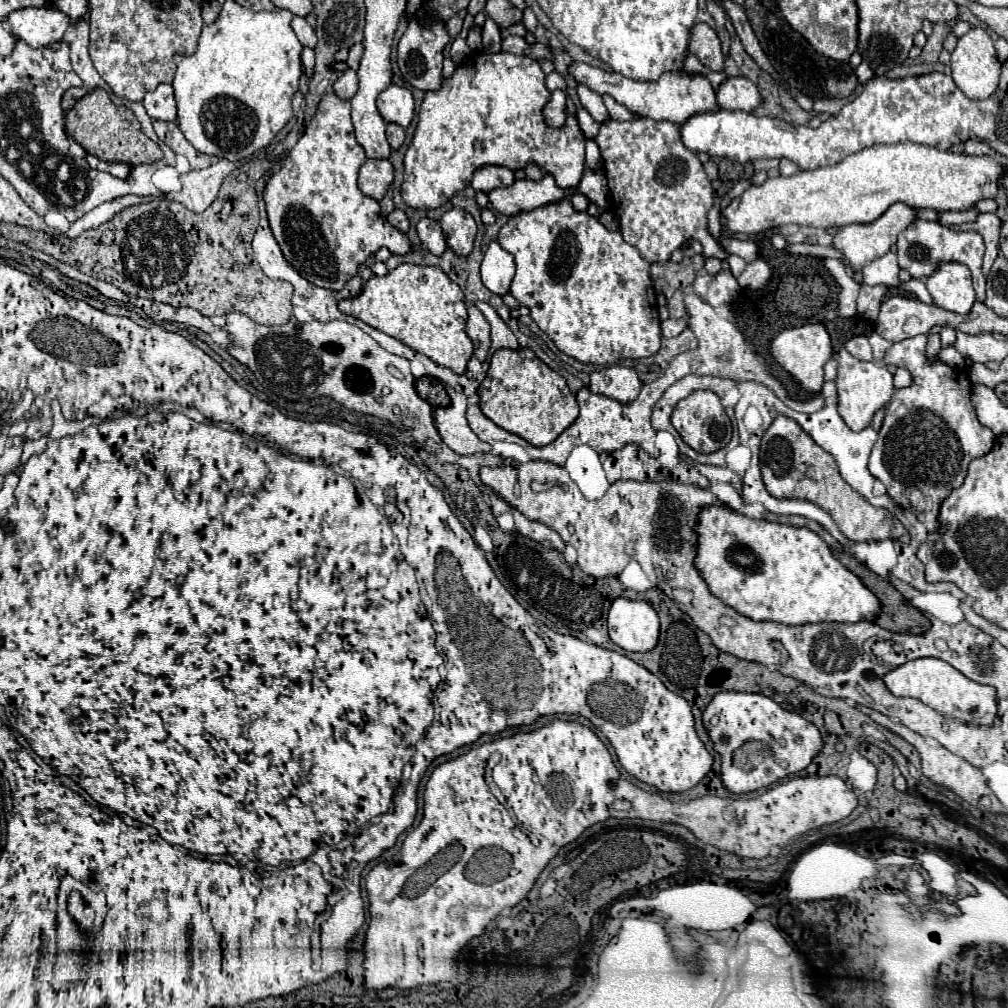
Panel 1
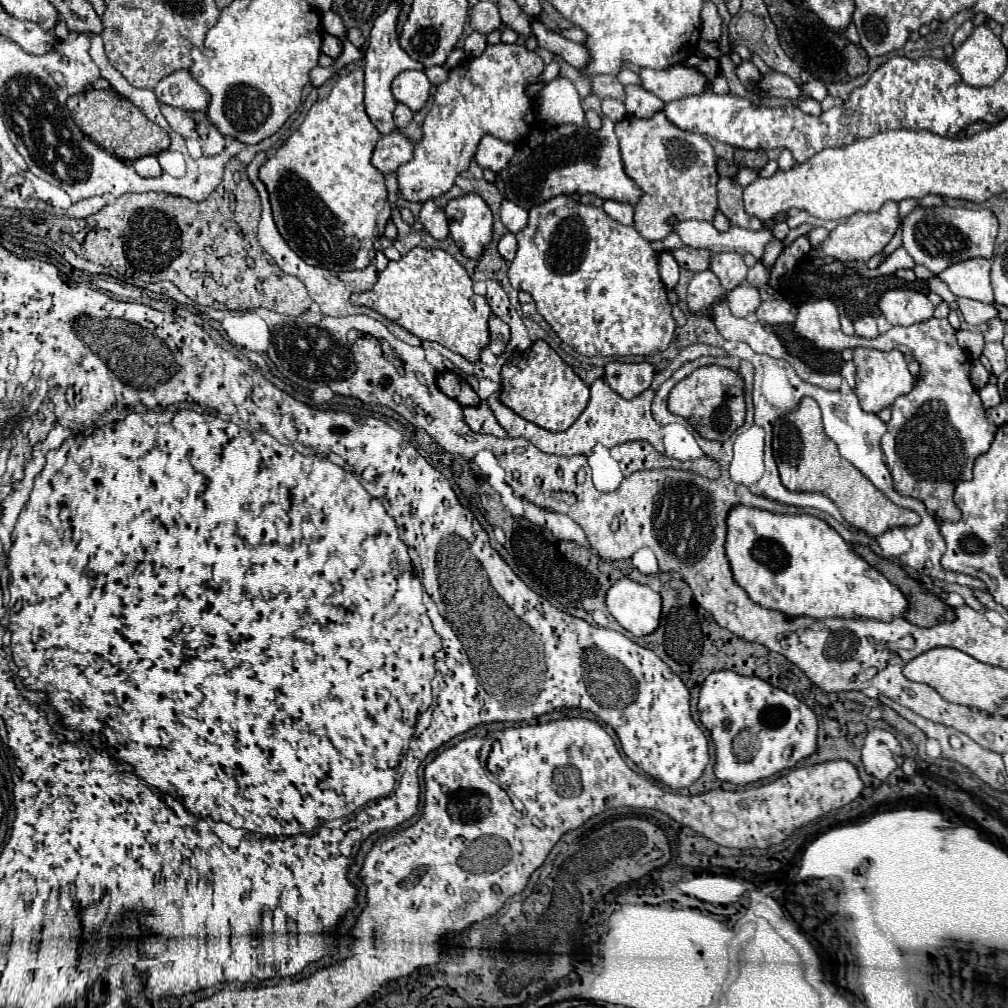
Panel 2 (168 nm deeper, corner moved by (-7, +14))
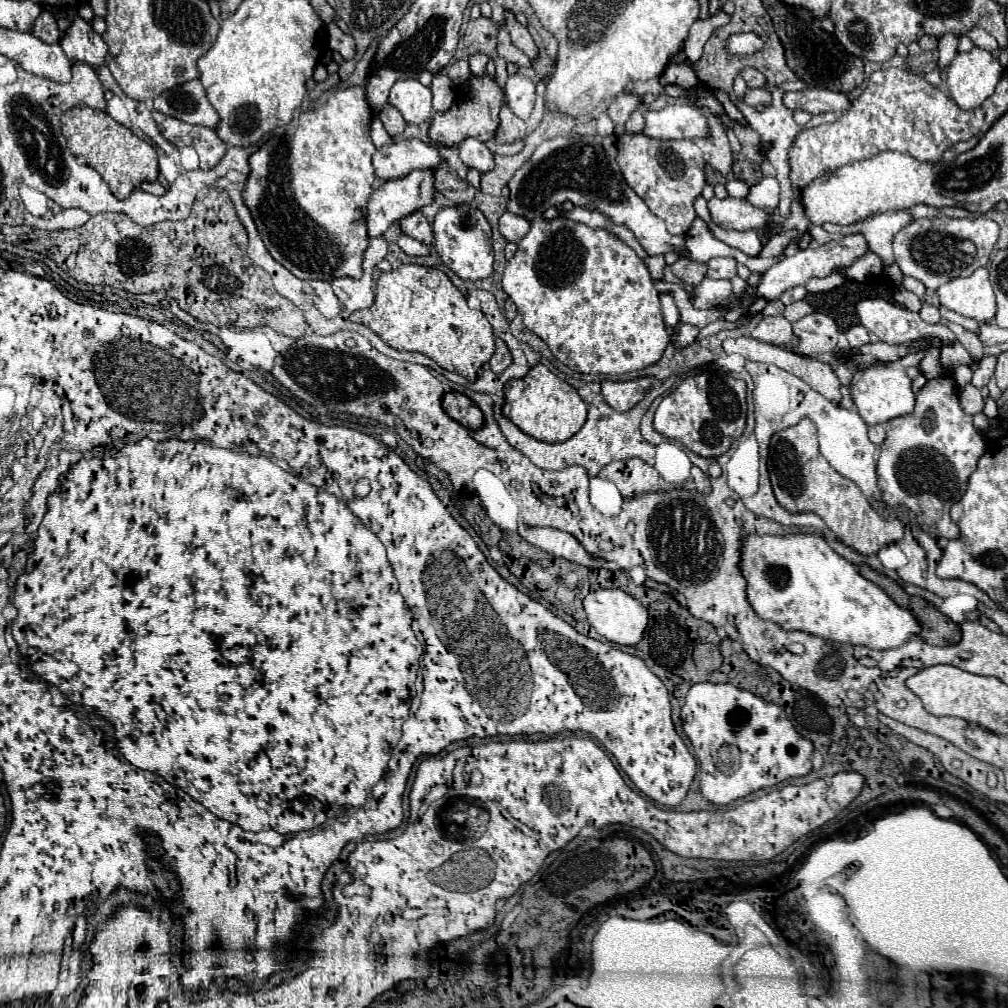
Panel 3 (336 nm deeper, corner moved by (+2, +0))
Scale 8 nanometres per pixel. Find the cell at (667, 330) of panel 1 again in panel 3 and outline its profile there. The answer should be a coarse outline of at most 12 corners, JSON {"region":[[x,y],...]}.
{"region":[[704,278],[692,288],[692,306],[714,308],[732,292],[730,280]]}

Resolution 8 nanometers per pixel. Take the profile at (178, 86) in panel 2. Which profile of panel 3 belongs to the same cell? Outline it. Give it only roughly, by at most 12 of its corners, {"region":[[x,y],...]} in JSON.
{"region":[[200,80],[152,100],[166,116],[214,128],[218,112]]}

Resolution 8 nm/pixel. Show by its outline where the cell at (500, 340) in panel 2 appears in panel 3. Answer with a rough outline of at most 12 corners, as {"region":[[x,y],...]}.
{"region":[[496,338],[496,352],[490,358],[490,368],[496,374],[504,372],[512,356],[500,338]]}

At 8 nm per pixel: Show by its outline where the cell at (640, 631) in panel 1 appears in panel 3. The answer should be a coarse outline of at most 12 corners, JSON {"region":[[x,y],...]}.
{"region":[[624,590],[584,598],[588,622],[606,640],[636,646],[648,610]]}

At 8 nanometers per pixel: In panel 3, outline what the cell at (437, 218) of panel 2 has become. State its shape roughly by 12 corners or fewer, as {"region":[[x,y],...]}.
{"region":[[412,212],[400,220],[402,232],[434,244],[432,226],[422,212]]}

